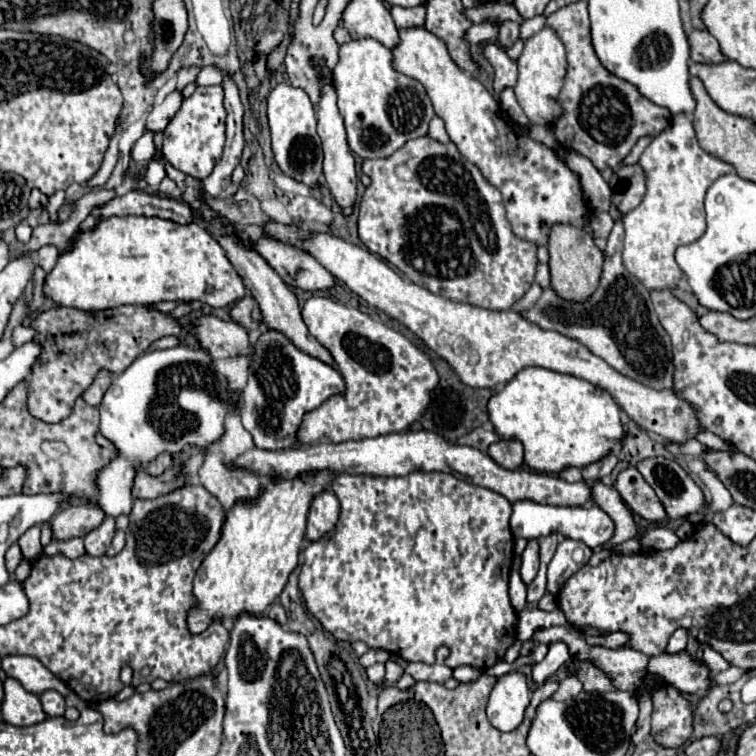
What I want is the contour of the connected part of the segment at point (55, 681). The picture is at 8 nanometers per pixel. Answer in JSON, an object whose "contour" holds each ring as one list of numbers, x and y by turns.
{"contour":[[5,656,3,670,9,678,19,680,27,692,33,692,37,696,45,690,57,690,63,696,71,692,71,688,61,678,51,674,37,658,31,656]]}

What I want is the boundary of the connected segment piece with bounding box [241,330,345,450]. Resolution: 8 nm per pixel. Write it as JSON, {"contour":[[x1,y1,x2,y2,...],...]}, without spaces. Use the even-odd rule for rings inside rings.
{"contour":[[265,330,253,344,249,382,241,394,245,400,245,410,241,406,245,430,253,436,257,448,275,450,277,438,279,442,283,440,283,444,293,446,303,414,343,390,345,382,333,366,309,356,307,352,301,352,285,334,277,330]]}

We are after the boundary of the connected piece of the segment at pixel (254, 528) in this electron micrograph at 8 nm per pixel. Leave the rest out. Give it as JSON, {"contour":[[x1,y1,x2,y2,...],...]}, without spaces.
{"contour":[[329,470,305,472,293,480,267,476,265,482,261,484,261,492,257,498,239,500,227,510,225,524,221,528,221,540,205,556,195,576,193,592,197,596,197,606,189,612,189,618,187,618,193,634,203,632,215,616,219,620,227,620,227,618,237,618,241,612,251,612,255,616,261,616,265,612,265,608,281,594,289,574,299,564,299,548,305,540,305,522,307,522,307,512,313,496,317,496,317,492,329,490,333,478,335,474]]}

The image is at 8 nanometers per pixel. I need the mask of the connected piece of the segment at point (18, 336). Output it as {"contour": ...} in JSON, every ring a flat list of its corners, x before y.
{"contour":[[21,324,15,328,13,332,13,340,15,340,15,346,23,346,25,342,33,340,37,336,37,330,31,326,31,324]]}

